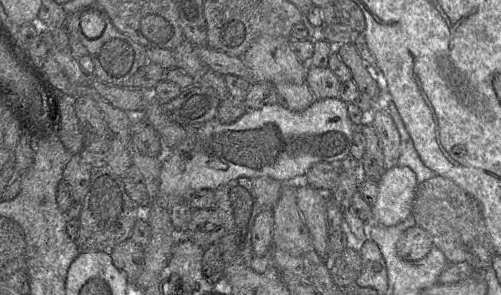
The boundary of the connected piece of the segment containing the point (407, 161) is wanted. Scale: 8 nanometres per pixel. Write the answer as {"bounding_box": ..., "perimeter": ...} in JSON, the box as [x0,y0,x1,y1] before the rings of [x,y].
{"bounding_box":[384,96,436,185],"perimeter":[[[386,96],[384,104],[385,109],[392,117],[400,134],[400,156],[396,166],[409,167],[416,174],[417,185],[434,177],[436,173],[429,169],[420,159],[414,147],[413,140],[405,128],[394,102]]]}

